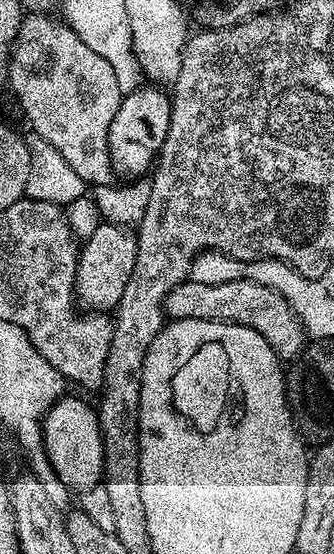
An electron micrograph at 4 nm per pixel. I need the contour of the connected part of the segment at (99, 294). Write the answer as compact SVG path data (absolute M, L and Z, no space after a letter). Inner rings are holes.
M101 223L82 242L75 272L75 299L87 311L111 311L125 295L125 283L133 275L137 259L137 236L126 225Z

